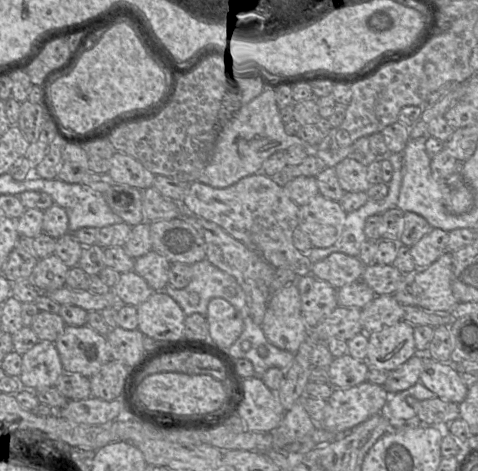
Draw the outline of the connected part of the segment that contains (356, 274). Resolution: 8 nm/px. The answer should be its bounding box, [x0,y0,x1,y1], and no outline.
[312,253,365,288]

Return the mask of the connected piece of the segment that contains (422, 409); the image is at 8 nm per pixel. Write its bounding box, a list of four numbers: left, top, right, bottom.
[407,397,459,427]

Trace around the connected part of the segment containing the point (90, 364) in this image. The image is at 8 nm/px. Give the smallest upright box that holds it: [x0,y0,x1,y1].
[54,325,111,377]

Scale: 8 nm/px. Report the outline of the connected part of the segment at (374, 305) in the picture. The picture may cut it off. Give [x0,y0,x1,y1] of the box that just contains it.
[361,295,403,334]

